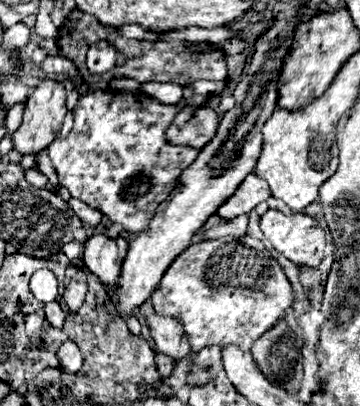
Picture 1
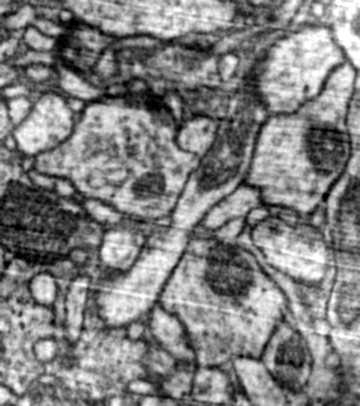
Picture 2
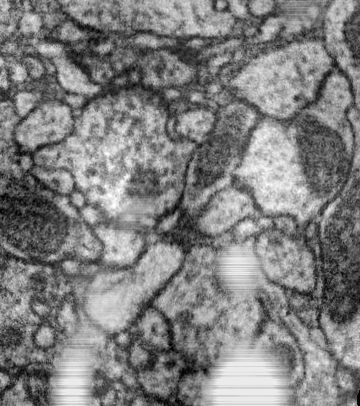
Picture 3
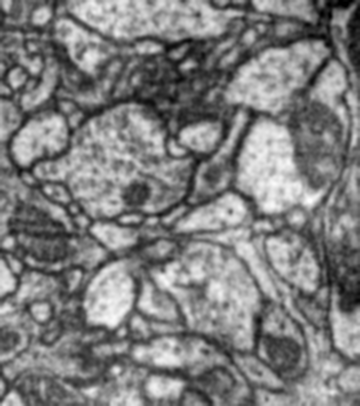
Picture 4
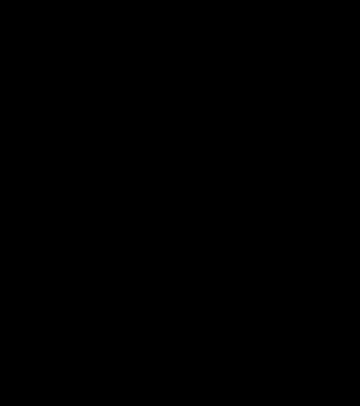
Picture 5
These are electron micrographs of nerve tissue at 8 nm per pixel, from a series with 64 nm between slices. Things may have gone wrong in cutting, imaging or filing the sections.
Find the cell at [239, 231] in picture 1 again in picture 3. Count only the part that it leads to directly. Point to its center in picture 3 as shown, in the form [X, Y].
[248, 228]

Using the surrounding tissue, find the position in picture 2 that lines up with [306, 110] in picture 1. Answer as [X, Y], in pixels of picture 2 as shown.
[309, 109]

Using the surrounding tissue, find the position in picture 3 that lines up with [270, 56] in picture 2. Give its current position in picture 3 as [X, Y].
[269, 61]

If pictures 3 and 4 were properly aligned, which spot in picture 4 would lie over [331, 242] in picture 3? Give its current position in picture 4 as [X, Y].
[335, 233]

